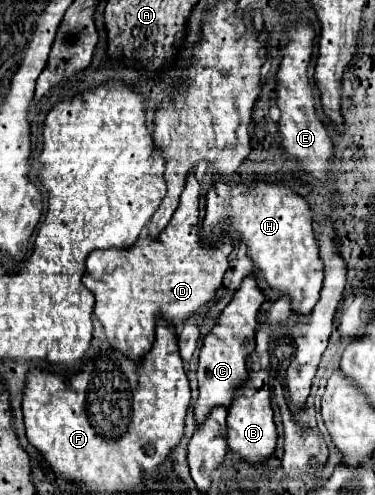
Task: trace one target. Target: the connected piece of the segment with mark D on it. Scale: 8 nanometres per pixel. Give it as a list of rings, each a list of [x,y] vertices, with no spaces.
[[[188,173],[180,205],[156,241],[144,237],[130,249],[92,251],[86,259],[82,283],[96,295],[94,315],[102,323],[110,347],[138,363],[156,339],[158,321],[176,327],[208,311],[210,301],[222,287],[230,251],[232,243],[228,237],[218,245],[200,241],[198,183],[194,173]]]

